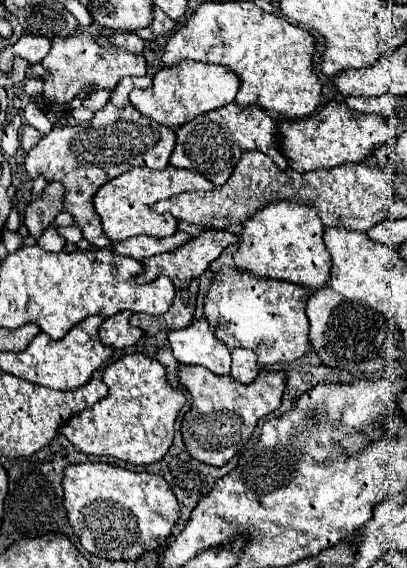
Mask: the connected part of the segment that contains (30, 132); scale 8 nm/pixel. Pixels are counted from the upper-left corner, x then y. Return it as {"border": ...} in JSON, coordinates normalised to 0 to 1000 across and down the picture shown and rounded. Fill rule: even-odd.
{"border":[[[64,222],[59,232],[54,232],[54,243],[49,243],[49,257],[59,264],[74,264],[74,261],[84,261],[93,254],[98,243],[103,243],[103,236],[93,229],[84,229],[79,222]]]}

